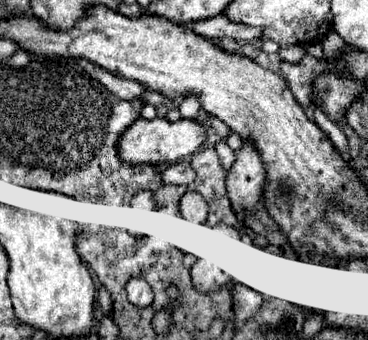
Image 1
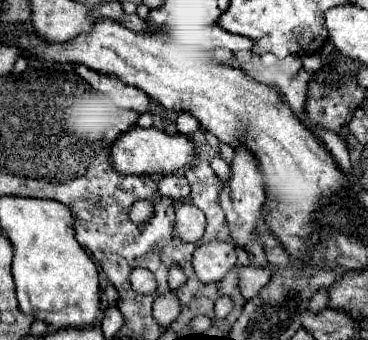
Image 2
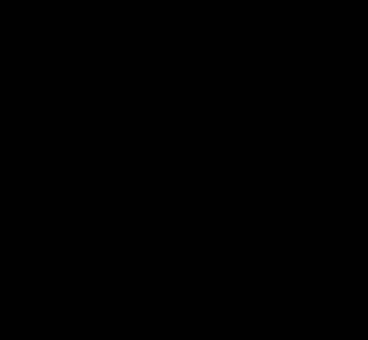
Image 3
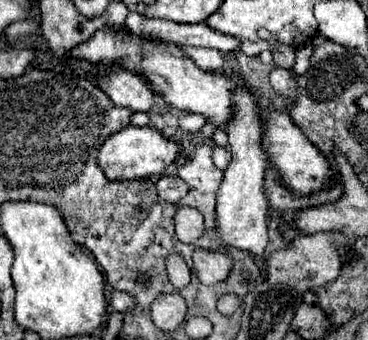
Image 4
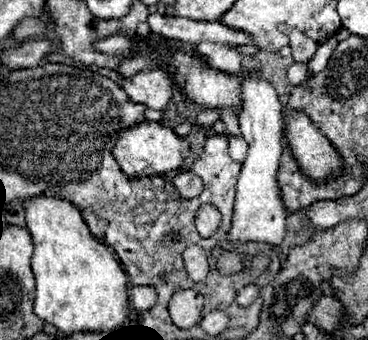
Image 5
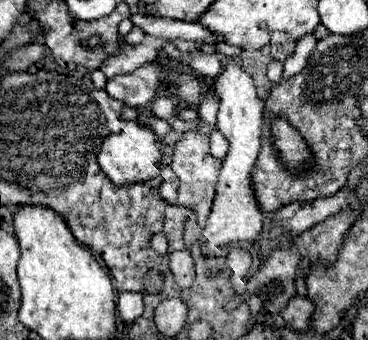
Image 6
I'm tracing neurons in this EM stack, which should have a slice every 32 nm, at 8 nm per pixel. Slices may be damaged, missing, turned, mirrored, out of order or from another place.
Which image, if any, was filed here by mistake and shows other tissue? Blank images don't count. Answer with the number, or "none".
none

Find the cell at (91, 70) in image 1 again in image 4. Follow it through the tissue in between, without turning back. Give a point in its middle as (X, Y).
(127, 89)

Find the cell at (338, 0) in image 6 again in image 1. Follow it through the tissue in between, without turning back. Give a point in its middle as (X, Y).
(356, 17)

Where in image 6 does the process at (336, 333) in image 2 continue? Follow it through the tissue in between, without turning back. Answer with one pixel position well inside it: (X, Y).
(297, 313)

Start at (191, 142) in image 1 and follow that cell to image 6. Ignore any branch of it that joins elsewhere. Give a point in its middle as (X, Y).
(132, 157)

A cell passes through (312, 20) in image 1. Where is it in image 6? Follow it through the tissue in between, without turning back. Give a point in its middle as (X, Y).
(237, 16)

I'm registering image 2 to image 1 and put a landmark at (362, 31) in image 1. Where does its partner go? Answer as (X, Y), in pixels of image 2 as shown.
(358, 46)

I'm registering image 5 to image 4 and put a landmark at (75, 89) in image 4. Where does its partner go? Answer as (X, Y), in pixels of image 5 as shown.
(90, 83)

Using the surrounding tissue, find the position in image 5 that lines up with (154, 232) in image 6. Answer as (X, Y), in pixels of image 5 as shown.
(168, 223)

